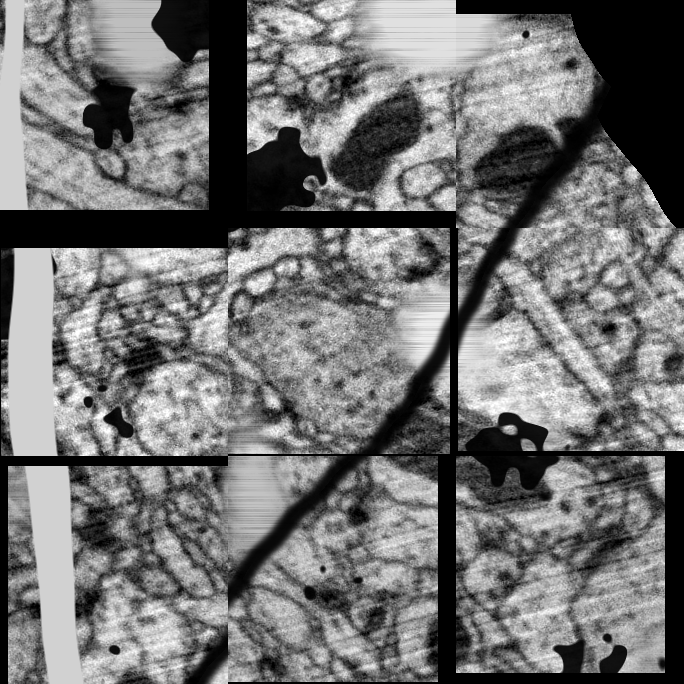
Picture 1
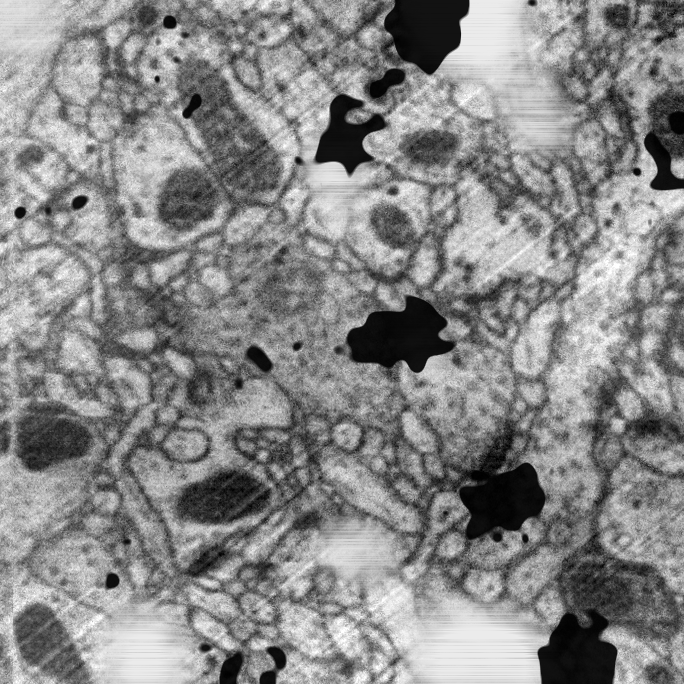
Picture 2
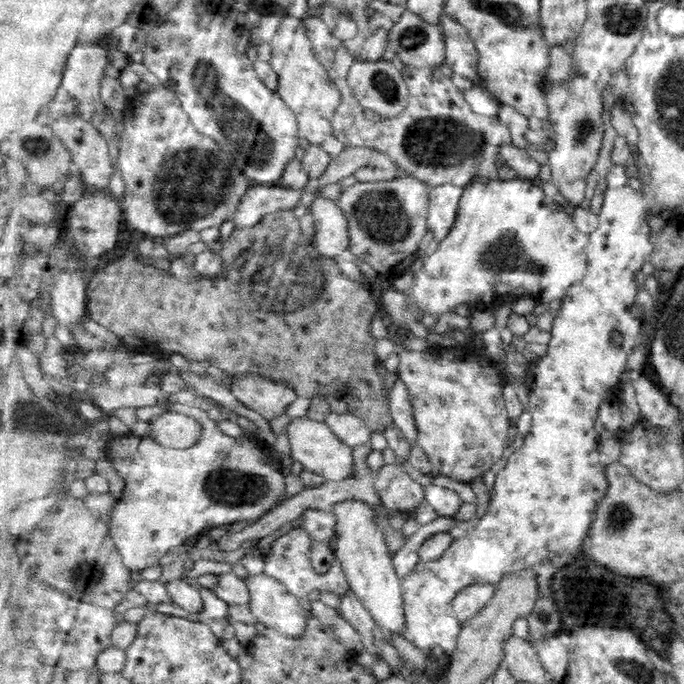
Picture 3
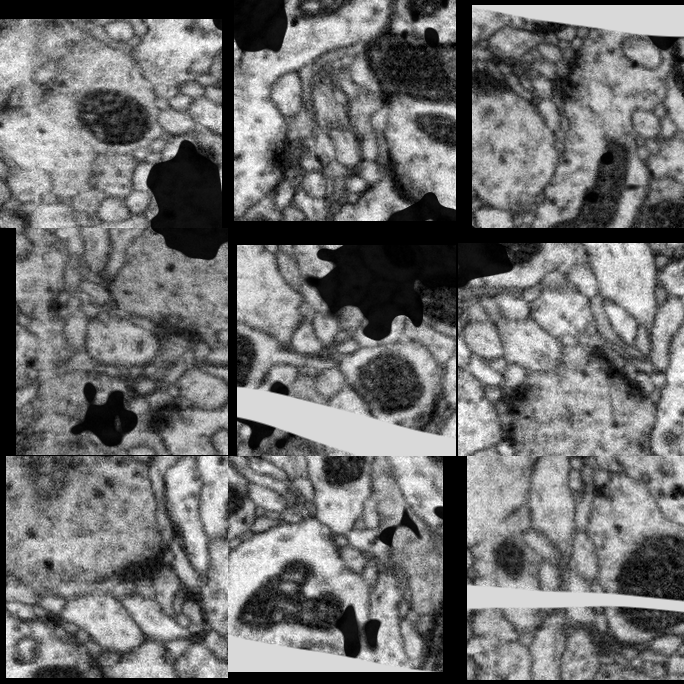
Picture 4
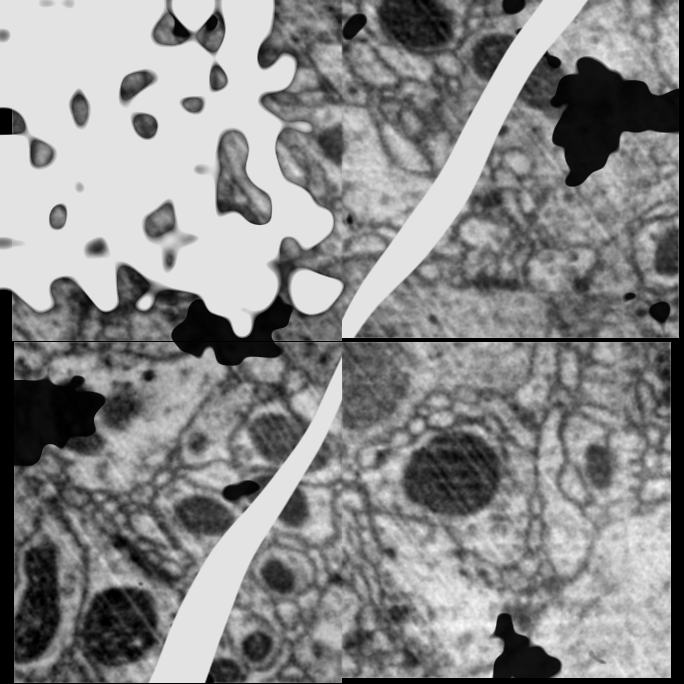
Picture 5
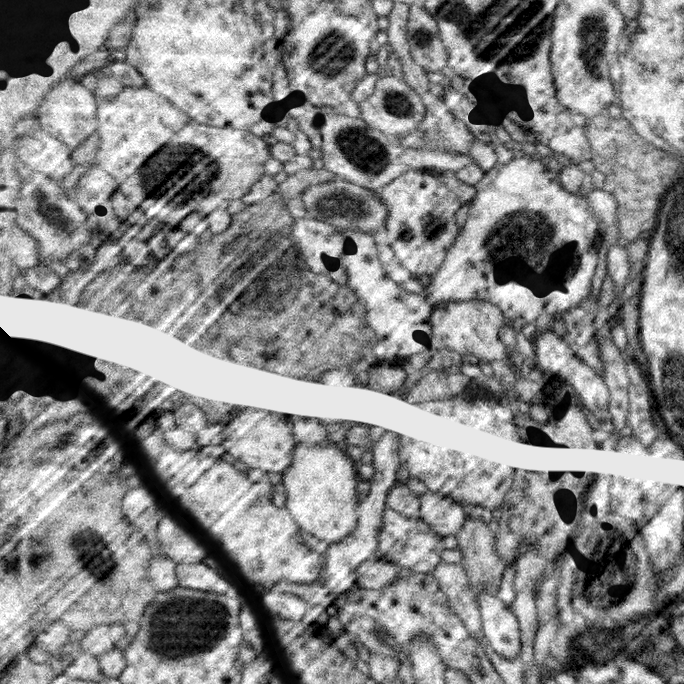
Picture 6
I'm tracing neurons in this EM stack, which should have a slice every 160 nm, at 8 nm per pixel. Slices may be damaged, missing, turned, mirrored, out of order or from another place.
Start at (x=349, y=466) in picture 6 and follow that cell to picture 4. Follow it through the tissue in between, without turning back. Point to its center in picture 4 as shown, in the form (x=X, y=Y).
(x=628, y=270)

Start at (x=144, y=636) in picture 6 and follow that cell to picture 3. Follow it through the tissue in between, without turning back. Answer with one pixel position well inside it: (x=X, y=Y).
(x=176, y=663)

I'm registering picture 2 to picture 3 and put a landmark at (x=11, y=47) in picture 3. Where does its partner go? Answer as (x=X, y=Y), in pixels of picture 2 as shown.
(x=4, y=65)

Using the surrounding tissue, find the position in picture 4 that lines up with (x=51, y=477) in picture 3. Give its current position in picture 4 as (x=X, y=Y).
(x=73, y=31)

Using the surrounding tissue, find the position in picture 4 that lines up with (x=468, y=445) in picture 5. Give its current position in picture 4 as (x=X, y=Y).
(x=645, y=616)

